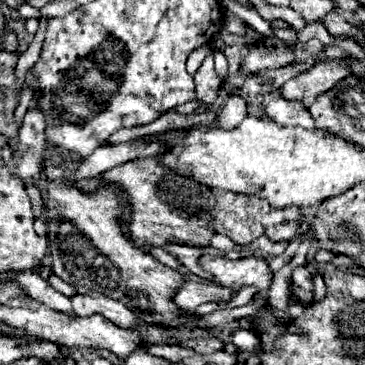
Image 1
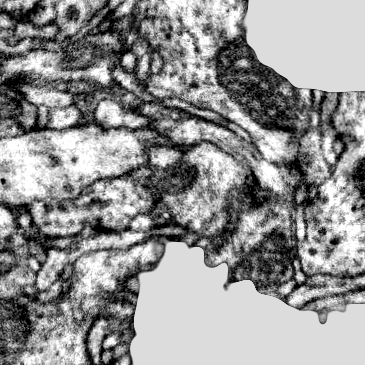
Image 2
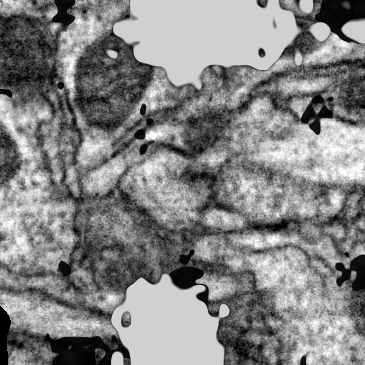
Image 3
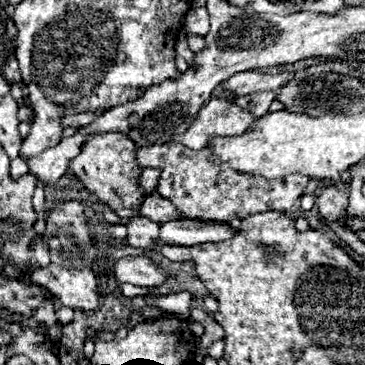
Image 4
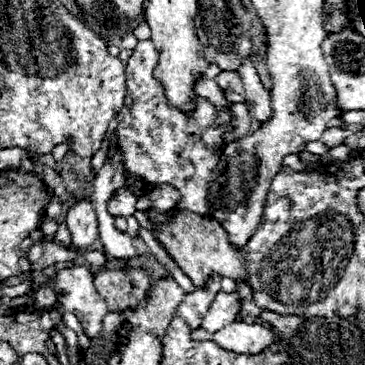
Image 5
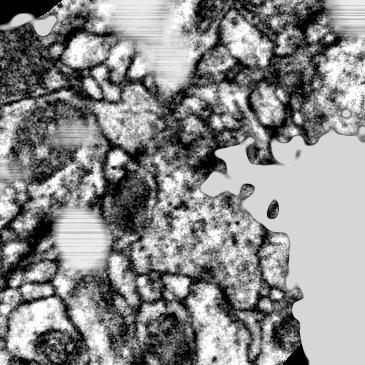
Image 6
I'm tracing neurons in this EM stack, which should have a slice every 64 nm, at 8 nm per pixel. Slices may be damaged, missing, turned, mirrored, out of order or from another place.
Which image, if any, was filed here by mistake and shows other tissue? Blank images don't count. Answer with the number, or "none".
none

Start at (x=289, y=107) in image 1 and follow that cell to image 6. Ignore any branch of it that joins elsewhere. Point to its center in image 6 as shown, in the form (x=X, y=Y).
(x=150, y=286)

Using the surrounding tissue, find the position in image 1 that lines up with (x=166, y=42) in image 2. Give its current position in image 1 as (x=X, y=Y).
(x=182, y=42)

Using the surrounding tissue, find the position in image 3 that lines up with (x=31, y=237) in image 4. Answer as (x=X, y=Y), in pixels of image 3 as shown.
(x=72, y=258)

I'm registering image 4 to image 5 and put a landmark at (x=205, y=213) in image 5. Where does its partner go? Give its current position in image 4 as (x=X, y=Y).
(x=134, y=147)

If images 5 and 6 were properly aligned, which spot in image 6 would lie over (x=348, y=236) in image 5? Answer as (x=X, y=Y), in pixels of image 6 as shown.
(x=16, y=164)

